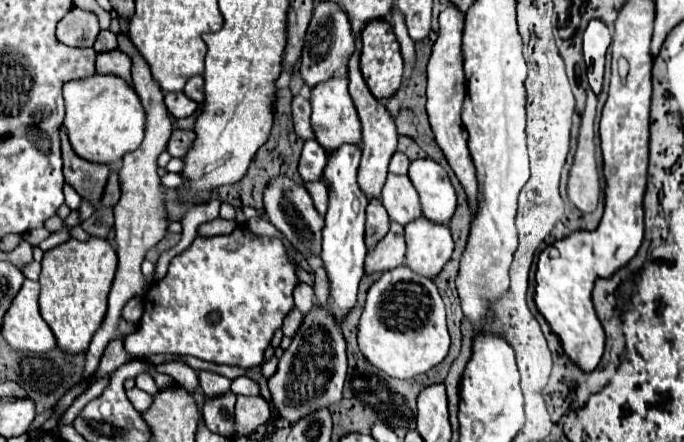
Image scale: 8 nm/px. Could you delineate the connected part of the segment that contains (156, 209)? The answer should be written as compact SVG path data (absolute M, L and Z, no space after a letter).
M123 34L117 36L119 38L119 50L127 52L133 58L133 84L135 84L135 92L145 108L145 140L141 142L141 146L137 150L133 150L131 154L123 156L123 168L119 172L121 178L121 200L115 204L115 252L117 252L117 274L109 292L109 308L105 314L103 324L99 326L99 330L95 332L91 346L87 350L87 360L85 360L85 370L83 370L83 380L91 380L99 368L101 356L107 348L107 344L111 340L123 340L125 336L133 334L137 330L135 324L129 324L127 320L123 320L121 310L123 306L131 300L131 298L141 298L147 294L149 284L145 282L143 274L141 274L141 262L147 254L149 248L153 248L167 232L167 220L165 220L165 212L163 212L163 188L159 182L159 174L157 174L157 156L165 150L167 140L173 132L173 124L171 124L171 116L167 114L167 108L163 104L163 94L159 92L159 86L155 86L155 80L151 78L151 72L147 70L147 62L143 62L143 58L139 58L139 52L135 50L135 46L131 44L131 40Z

